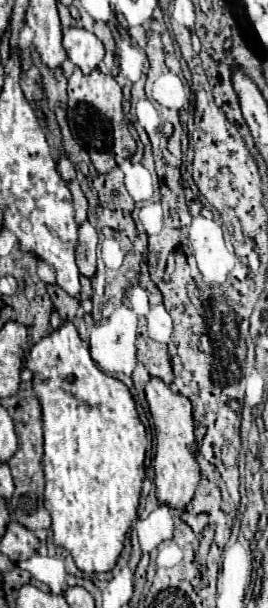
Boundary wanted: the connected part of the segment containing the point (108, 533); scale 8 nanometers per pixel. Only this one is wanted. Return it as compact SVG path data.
M72 323L62 325L36 343L26 359L26 367L34 375L34 389L42 403L46 509L52 515L54 543L72 553L78 569L86 573L110 571L116 565L124 549L126 533L136 519L144 479L148 439L146 429L138 419L136 401L122 381L96 367L88 345L80 339Z

